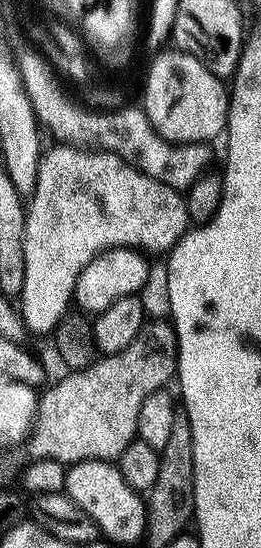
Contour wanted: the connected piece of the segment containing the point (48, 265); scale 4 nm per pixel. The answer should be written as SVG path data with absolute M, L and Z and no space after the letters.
M54 145L54 148L47 150L41 158L39 165L38 184L36 185L33 198L29 200L28 210L26 212L26 240L24 241L24 257L26 258L26 274L24 275L24 289L20 296L20 310L22 319L26 323L26 330L31 336L48 335L53 336L55 331L61 325L64 316L71 310L75 302L74 290L78 284L78 278L84 273L84 269L99 255L105 251L117 251L125 249L127 251L141 251L147 256L153 255L165 256L173 251L177 243L186 236L186 232L191 230L192 222L190 220L187 200L183 192L173 191L168 185L161 184L160 181L153 180L152 177L140 173L132 165L128 165L120 157L109 155L107 151L84 151L81 147L67 147L65 145Z

